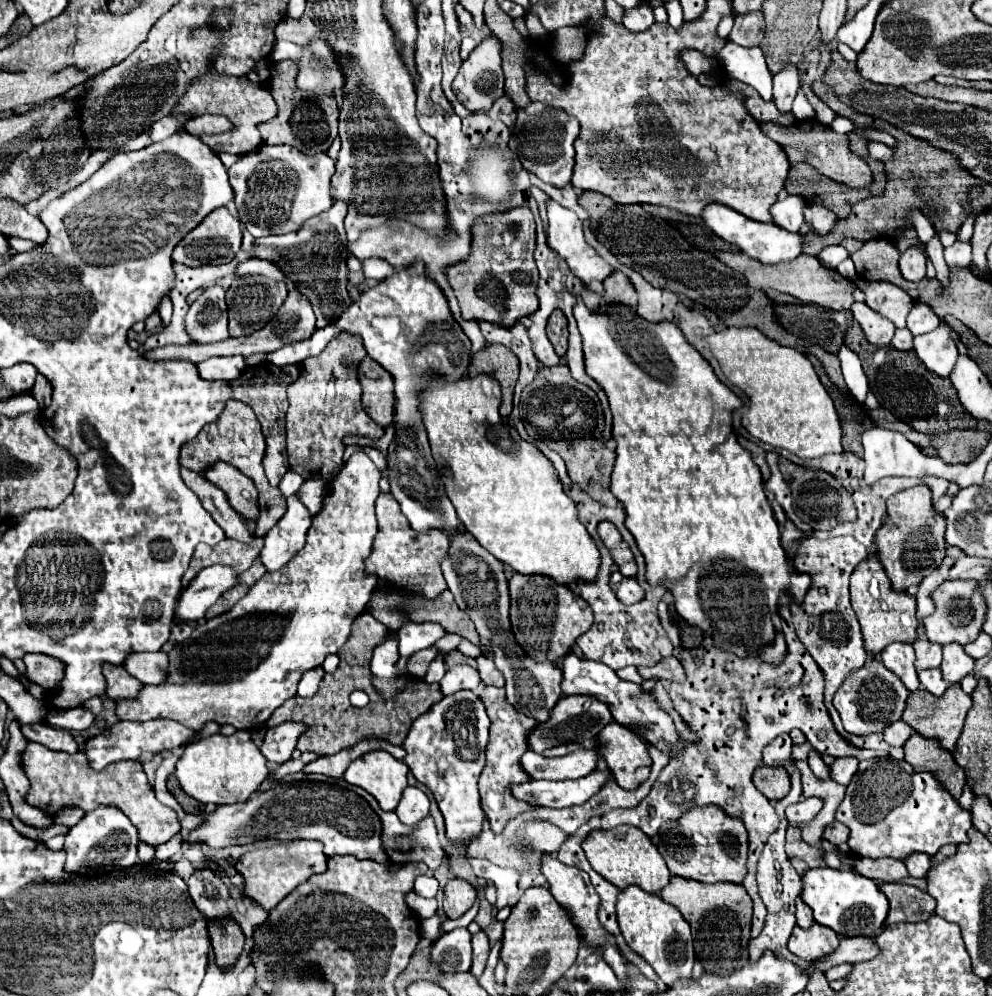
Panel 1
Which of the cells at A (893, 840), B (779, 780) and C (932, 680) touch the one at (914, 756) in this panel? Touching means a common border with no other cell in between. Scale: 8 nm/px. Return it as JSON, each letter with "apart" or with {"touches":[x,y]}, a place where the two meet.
{"A":{"touches":[934,776]},"B":"apart","C":"apart"}

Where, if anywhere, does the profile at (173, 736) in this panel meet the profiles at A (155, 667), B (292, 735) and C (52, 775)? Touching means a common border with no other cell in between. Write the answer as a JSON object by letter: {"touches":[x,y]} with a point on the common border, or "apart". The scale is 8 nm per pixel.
{"A":"apart","B":"apart","C":{"touches":[107,764]}}

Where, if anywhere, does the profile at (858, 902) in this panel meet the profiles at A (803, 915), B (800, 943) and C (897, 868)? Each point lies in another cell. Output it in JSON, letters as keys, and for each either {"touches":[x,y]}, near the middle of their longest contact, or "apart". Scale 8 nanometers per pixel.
{"A":{"touches":[809,907]},"B":{"touches":[828,928]},"C":{"touches":[866,877]}}

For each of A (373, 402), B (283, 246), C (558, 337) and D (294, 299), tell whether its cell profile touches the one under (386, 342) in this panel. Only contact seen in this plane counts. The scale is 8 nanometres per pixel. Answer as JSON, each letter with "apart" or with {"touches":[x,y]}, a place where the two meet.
{"A":{"touches":[393,383]},"B":{"touches":[341,314]},"C":"apart","D":{"touches":[292,342]}}

